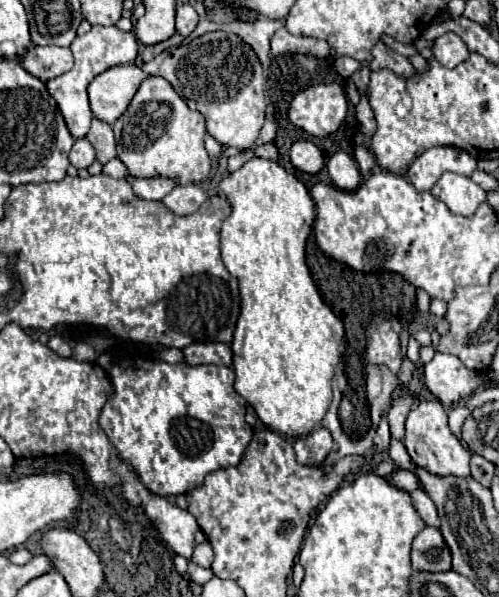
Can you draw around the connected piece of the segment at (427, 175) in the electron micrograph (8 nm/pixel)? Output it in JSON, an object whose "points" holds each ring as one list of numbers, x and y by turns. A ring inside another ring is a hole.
{"points":[[430,148,414,160,406,176,414,188,418,188,418,192,424,192,430,190,448,170,470,176,476,170,476,158,458,148]]}

